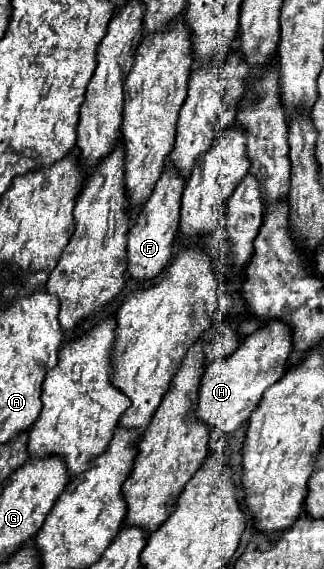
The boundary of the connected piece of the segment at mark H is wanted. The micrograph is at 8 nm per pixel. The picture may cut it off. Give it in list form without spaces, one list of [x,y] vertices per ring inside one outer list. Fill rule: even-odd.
[[[282,320],[266,322],[254,334],[246,336],[240,348],[230,358],[212,362],[206,368],[200,382],[196,416],[206,424],[216,426],[224,434],[234,432],[240,424],[244,424],[250,418],[252,410],[262,400],[264,390],[284,376],[290,354],[292,330],[288,328],[288,324]]]

